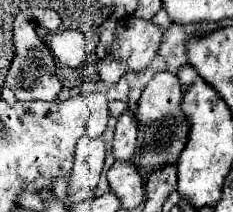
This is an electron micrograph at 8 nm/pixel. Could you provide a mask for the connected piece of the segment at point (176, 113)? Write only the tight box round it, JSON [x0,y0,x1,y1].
[136,71,188,173]

